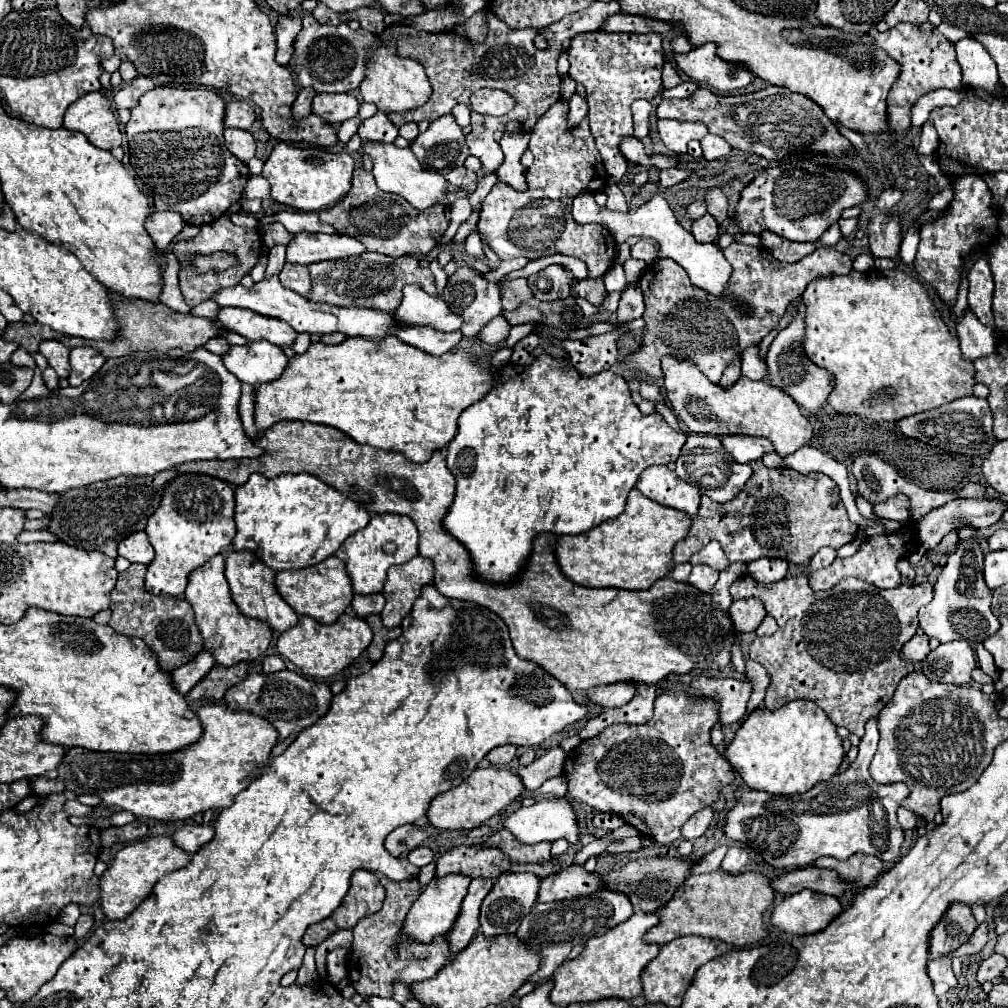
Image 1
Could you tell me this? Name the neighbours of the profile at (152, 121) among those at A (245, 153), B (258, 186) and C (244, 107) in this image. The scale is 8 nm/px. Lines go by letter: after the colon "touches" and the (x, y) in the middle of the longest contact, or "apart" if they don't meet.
A: touches (228, 149)
B: touches (244, 186)
C: touches (224, 115)

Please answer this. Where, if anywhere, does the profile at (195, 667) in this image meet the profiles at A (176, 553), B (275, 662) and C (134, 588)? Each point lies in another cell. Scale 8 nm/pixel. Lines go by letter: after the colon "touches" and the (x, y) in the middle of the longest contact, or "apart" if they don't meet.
A: apart
B: apart
C: touches (187, 661)

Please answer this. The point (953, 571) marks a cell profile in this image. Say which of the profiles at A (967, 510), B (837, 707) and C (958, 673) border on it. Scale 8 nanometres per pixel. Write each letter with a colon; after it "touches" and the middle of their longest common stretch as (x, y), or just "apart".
A: touches (965, 524)
B: touches (924, 605)
C: touches (958, 640)

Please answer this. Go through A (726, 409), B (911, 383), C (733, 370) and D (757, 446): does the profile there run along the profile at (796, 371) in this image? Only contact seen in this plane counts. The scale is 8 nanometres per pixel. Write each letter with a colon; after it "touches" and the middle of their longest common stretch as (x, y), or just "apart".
A: touches (786, 393)
B: touches (813, 361)
C: apart
D: apart

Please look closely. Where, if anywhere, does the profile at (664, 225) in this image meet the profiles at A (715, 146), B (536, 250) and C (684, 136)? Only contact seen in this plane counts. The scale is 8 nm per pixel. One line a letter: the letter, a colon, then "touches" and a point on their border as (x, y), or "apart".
A: apart
B: touches (611, 234)
C: apart

